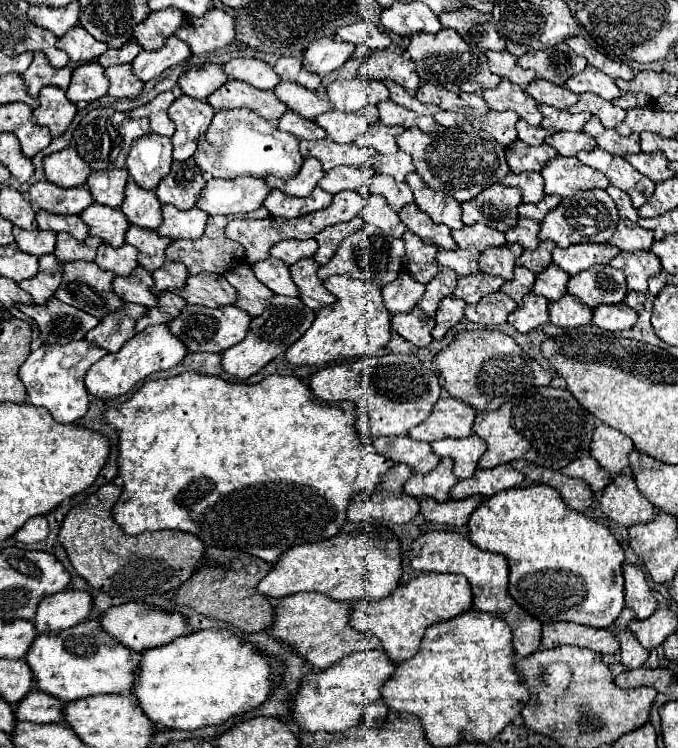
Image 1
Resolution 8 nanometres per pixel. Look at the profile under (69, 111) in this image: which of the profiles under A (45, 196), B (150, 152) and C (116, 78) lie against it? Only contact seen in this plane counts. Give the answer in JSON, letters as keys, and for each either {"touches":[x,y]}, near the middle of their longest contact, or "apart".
{"A":"apart","B":"apart","C":"apart"}

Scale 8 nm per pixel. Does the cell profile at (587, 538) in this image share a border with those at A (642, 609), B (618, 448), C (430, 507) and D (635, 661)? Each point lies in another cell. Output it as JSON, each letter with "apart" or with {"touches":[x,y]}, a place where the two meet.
{"A":{"touches":[623,585]},"B":"apart","C":{"touches":[473,510]},"D":{"touches":[617,616]}}

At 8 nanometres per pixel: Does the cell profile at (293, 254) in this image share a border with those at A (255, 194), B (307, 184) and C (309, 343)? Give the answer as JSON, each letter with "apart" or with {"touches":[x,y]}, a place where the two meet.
{"A":"apart","B":"apart","C":"apart"}

